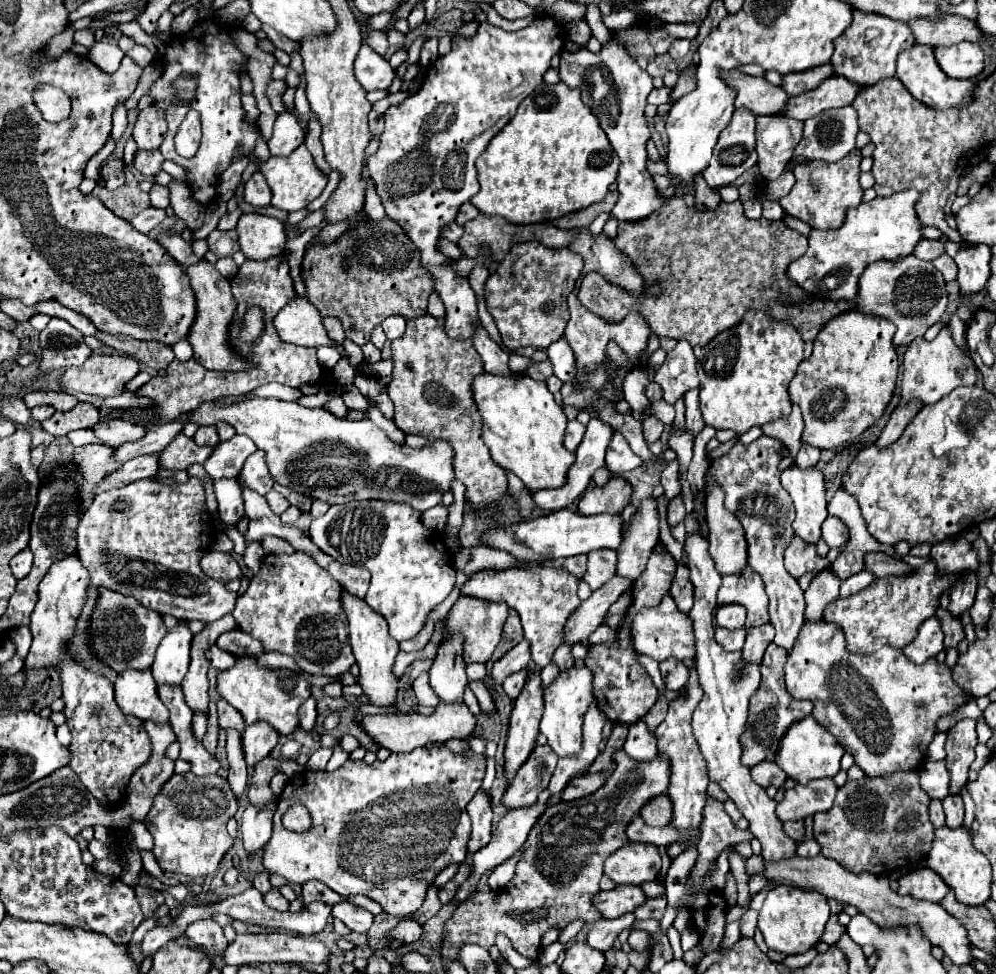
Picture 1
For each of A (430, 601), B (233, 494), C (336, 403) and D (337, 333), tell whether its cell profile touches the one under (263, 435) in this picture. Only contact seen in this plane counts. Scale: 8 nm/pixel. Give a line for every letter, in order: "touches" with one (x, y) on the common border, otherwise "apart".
A: touches (380, 499)
B: apart
C: touches (333, 413)
D: apart

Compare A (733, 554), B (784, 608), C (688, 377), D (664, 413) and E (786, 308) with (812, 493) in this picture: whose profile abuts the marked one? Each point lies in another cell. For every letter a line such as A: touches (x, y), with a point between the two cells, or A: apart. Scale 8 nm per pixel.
A: apart
B: touches (780, 480)
C: apart
D: apart
E: apart

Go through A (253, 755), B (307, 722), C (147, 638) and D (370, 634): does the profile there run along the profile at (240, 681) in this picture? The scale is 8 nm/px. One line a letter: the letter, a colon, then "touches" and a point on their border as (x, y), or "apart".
A: touches (268, 725)
B: touches (298, 710)
C: apart
D: apart

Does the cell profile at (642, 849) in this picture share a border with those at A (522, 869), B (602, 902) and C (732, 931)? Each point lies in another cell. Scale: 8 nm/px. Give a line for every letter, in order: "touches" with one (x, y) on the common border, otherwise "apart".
A: touches (610, 856)
B: touches (628, 883)
C: apart

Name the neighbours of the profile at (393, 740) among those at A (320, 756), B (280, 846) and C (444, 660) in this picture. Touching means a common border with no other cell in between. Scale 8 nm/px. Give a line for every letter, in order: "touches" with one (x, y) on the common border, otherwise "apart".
A: apart
B: touches (410, 750)
C: touches (451, 701)

